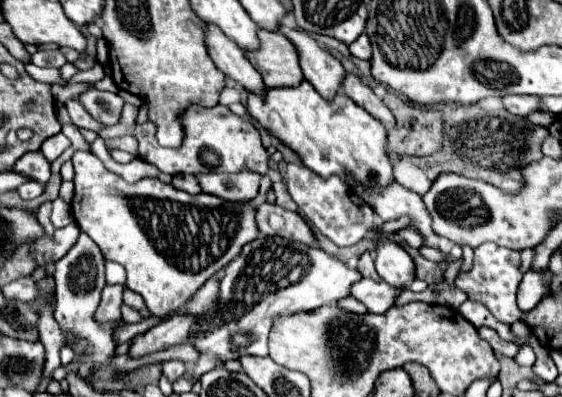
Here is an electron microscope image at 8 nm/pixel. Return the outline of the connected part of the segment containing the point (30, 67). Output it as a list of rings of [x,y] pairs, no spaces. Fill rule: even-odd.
[[[25,63],[25,69],[27,69],[27,73],[35,79],[35,81],[41,81],[41,83],[65,83],[65,81],[59,81],[59,73],[57,73],[57,69],[43,69],[43,67],[37,67],[37,65],[33,65],[33,63]]]

